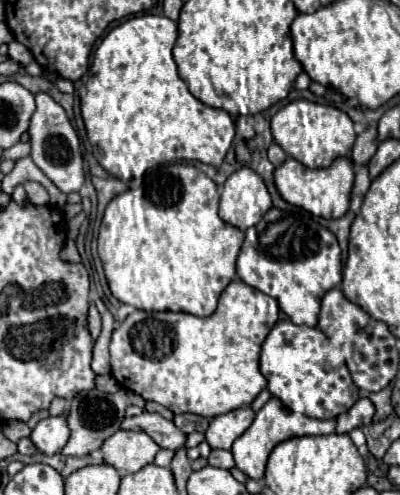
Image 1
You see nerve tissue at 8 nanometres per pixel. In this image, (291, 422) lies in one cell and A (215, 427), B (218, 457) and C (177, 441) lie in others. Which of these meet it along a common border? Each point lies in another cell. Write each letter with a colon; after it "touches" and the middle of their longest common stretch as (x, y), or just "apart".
A: touches (243, 431)
B: touches (232, 457)
C: apart

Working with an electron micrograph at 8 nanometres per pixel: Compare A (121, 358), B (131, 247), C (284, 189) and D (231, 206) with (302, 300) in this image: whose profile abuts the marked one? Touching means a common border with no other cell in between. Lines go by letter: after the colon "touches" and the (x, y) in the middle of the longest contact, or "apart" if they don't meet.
A: touches (261, 291)
B: touches (238, 254)
C: touches (309, 212)
D: touches (259, 220)

